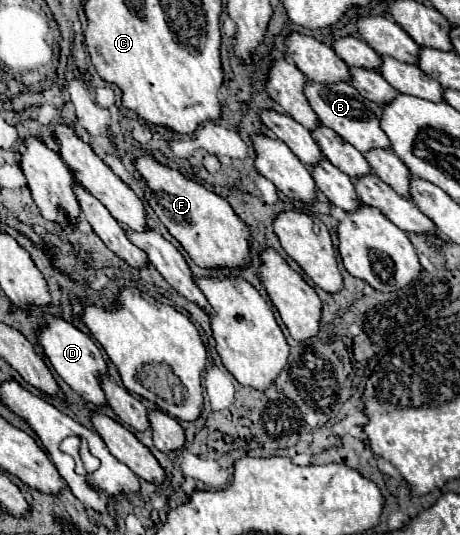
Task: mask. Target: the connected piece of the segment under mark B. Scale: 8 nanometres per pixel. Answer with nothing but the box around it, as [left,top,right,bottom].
[306,82,390,154]

